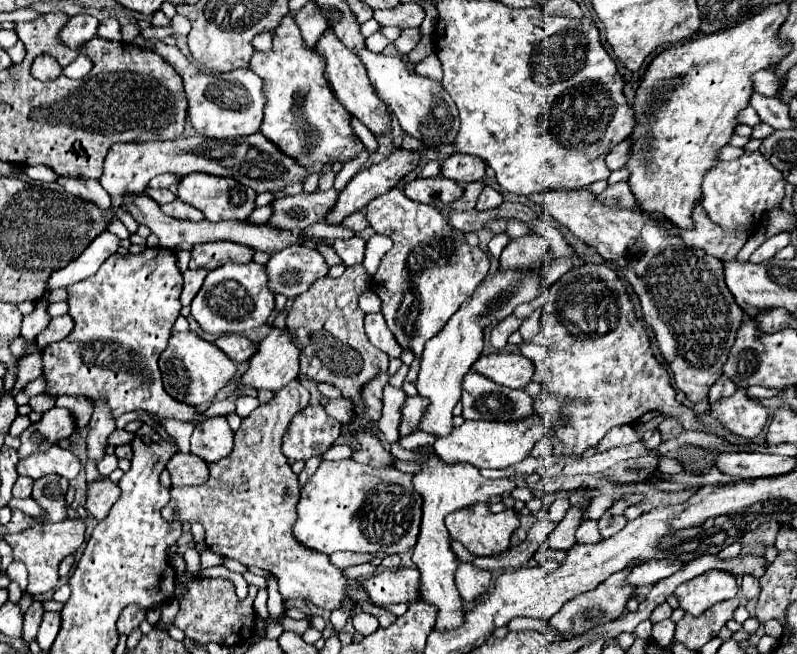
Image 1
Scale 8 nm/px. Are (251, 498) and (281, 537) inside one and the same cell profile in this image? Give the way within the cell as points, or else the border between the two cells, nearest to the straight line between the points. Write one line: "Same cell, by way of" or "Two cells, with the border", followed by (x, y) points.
Same cell, by way of (277, 522)

